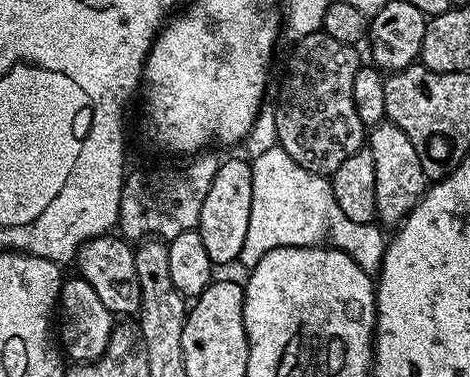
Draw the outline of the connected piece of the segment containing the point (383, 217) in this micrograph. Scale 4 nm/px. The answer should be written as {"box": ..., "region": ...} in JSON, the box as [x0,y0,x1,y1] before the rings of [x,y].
{"box":[366,119,426,226],"region":[[[385,119],[380,125],[373,125],[366,133],[366,148],[374,155],[374,199],[376,200],[376,221],[381,226],[399,226],[412,214],[412,208],[419,203],[426,188],[426,178],[418,151],[410,143],[410,135],[394,122]]]}

